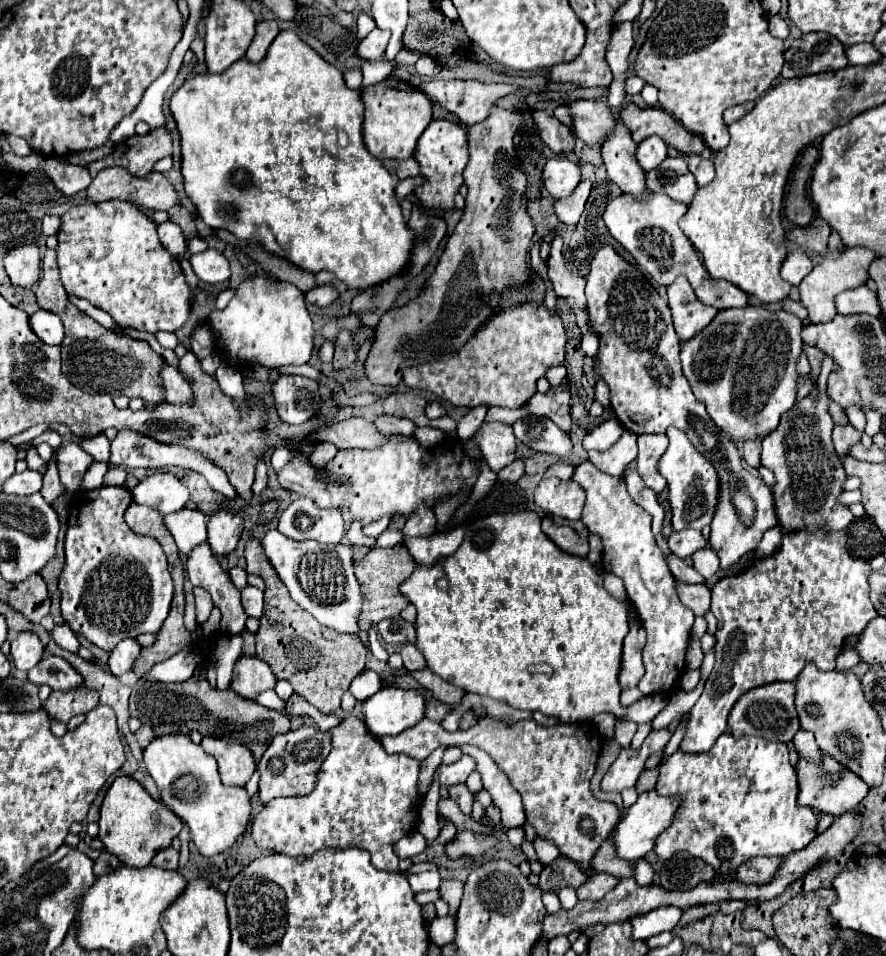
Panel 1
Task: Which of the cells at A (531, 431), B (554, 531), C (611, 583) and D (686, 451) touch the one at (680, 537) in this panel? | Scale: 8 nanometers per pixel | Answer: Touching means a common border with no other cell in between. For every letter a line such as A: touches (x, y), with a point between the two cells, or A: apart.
A: apart
B: apart
C: apart
D: touches (688, 528)

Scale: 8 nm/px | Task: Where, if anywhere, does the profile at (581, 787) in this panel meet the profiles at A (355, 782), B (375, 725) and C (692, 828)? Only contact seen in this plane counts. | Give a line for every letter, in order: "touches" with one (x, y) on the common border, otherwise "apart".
A: touches (398, 753)
B: touches (403, 730)
C: apart

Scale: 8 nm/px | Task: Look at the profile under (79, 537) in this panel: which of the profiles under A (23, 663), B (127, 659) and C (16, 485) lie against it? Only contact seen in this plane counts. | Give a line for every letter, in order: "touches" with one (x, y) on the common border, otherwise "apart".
A: apart
B: touches (121, 640)
C: apart

